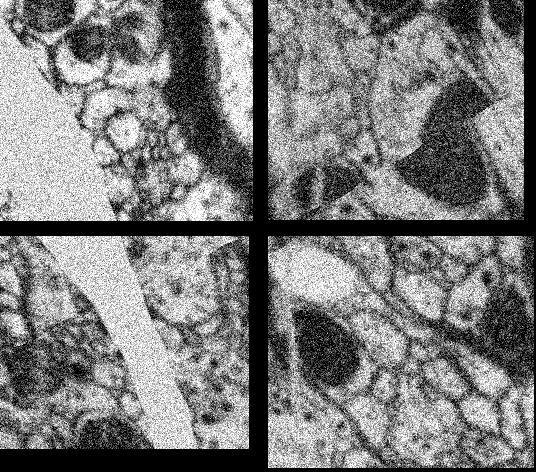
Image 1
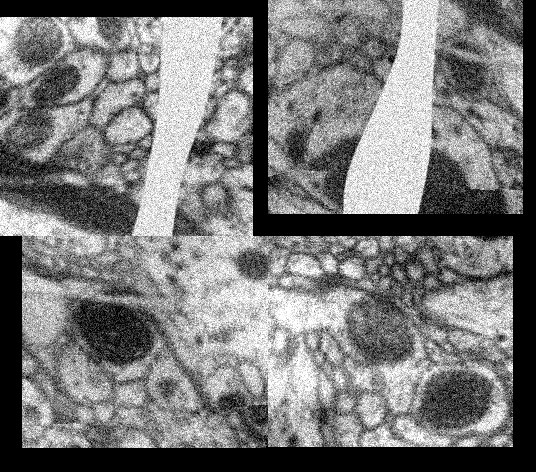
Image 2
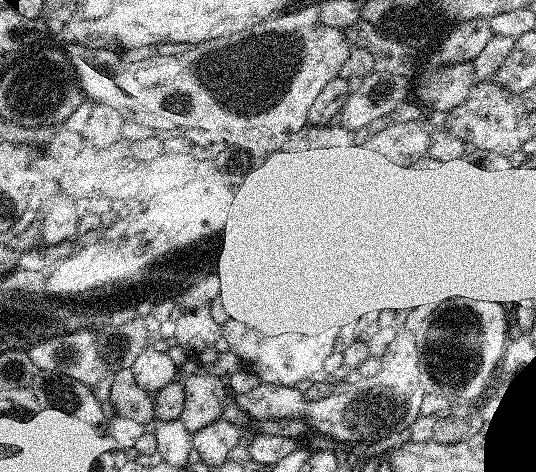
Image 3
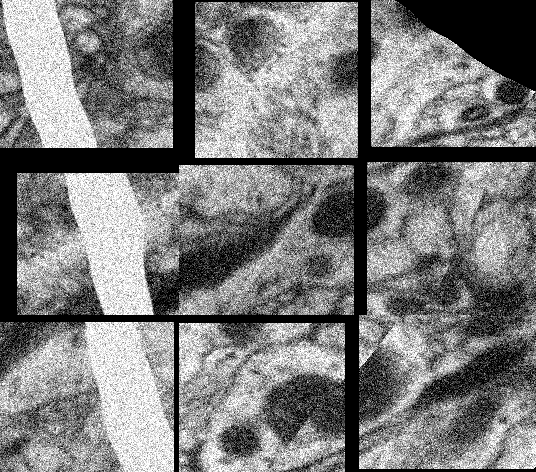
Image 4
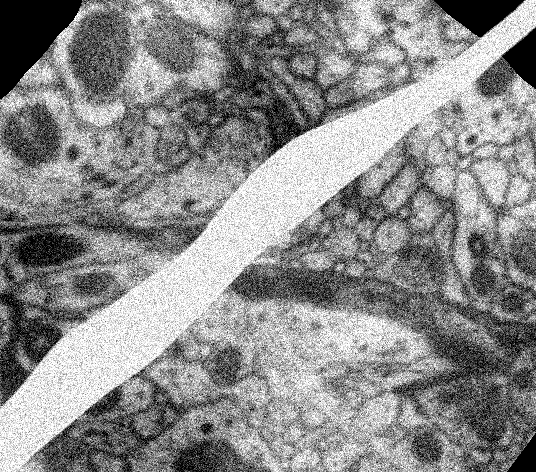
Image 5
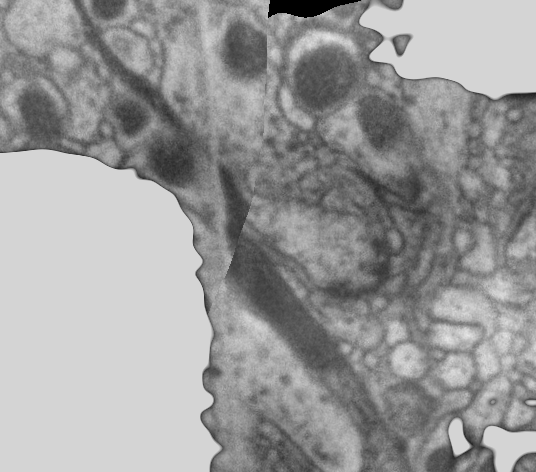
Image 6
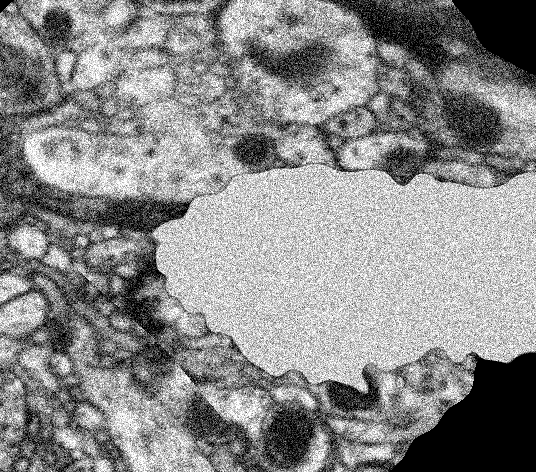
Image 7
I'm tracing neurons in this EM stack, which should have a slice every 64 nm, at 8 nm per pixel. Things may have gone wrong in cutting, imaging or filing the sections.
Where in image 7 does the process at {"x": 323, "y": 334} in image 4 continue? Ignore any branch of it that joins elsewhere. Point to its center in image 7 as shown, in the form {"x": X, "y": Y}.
{"x": 358, "y": 122}

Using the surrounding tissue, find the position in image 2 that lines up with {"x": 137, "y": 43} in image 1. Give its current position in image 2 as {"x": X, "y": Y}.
{"x": 36, "y": 128}

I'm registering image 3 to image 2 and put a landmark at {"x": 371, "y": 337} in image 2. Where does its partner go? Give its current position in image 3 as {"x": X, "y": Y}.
{"x": 367, "y": 407}

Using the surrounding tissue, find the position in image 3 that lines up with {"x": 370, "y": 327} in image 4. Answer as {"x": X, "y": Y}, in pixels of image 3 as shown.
{"x": 336, "y": 90}

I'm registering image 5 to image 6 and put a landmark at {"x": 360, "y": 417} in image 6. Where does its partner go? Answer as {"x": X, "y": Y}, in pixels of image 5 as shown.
{"x": 393, "y": 305}

